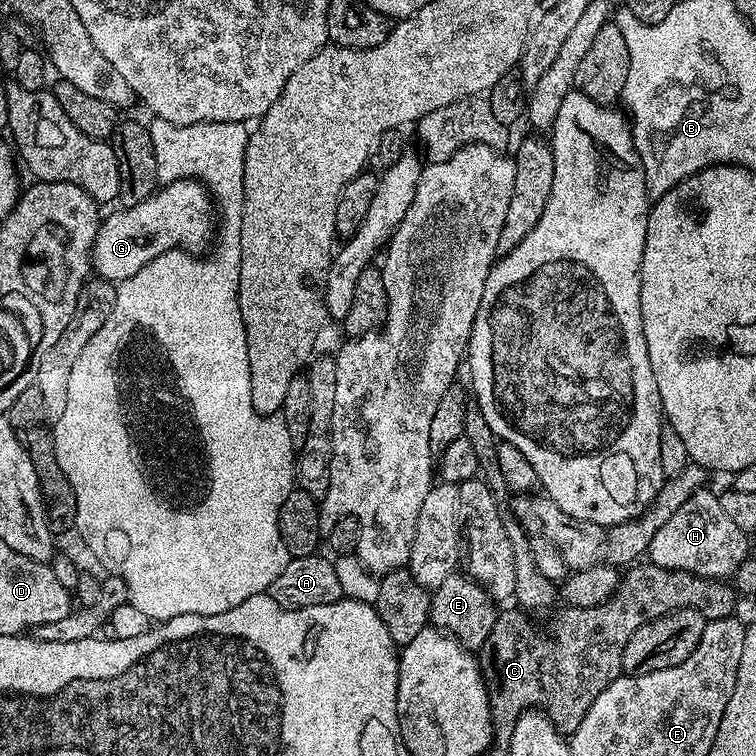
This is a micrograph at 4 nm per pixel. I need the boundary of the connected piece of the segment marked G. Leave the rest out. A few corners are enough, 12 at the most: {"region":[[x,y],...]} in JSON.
{"region":[[198,180],[165,184],[101,219],[92,268],[130,278],[179,248],[214,240]]}

